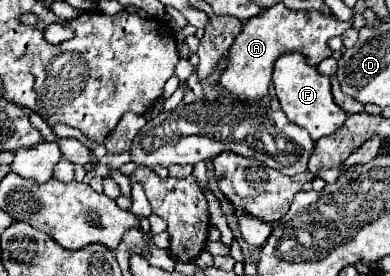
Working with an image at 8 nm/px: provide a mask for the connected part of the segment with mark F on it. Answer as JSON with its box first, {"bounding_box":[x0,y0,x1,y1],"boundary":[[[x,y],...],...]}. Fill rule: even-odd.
{"bounding_box":[273,53,347,141],"boundary":[[[285,53],[283,57],[279,57],[275,61],[273,87],[275,87],[275,95],[281,103],[281,109],[285,111],[287,119],[291,123],[307,129],[309,135],[313,137],[313,141],[335,133],[347,119],[347,113],[341,107],[337,107],[337,103],[333,101],[329,77],[319,75],[317,69],[307,65],[305,57],[299,53]]]}

